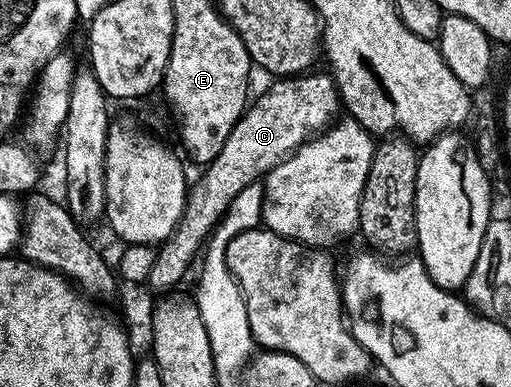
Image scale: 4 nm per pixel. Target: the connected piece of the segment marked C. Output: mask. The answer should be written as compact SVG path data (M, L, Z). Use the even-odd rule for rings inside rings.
M312 71L310 74L284 76L270 81L271 85L248 103L243 117L229 130L221 154L206 165L199 185L192 187L187 194L183 207L183 217L177 222L167 239L158 245L153 258L153 270L149 270L146 283L156 288L156 293L163 294L174 284L179 284L187 276L191 263L204 251L205 245L215 225L222 220L229 210L233 198L245 190L245 186L262 181L267 173L287 159L304 142L320 132L326 132L336 123L341 112L339 91L335 88L334 76L326 71Z

